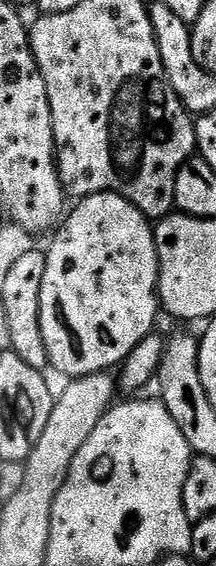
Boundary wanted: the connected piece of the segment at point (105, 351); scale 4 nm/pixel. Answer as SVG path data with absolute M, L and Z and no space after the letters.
M95 194L89 198L81 198L75 203L76 207L67 211L66 217L59 223L58 229L51 235L52 243L46 246L48 259L46 260L46 276L42 279L42 340L46 342L46 356L48 365L54 371L65 374L65 379L81 378L91 374L103 374L111 371L111 366L119 367L130 356L131 350L142 339L151 335L156 322L156 310L161 309L160 299L157 295L158 288L158 252L156 251L156 236L153 223L130 200L117 194Z

